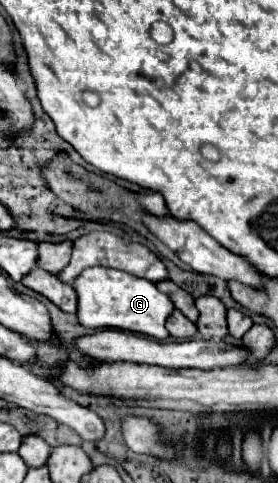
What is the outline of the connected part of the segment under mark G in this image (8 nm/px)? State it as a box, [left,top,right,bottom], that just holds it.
[73,266,173,342]

